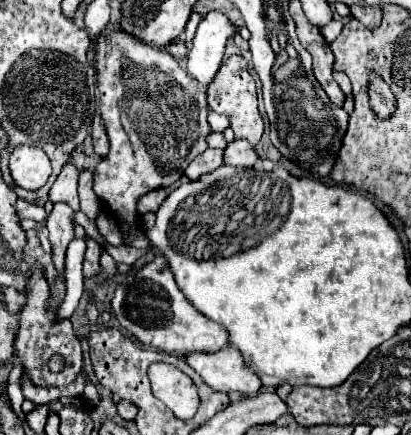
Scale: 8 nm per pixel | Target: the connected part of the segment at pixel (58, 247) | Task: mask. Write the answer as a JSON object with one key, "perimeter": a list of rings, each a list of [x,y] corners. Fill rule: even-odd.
{"perimeter":[[[54,204],[50,216],[46,218],[46,228],[50,232],[52,242],[52,260],[58,272],[64,272],[64,256],[66,246],[74,240],[74,212],[68,204]]]}

